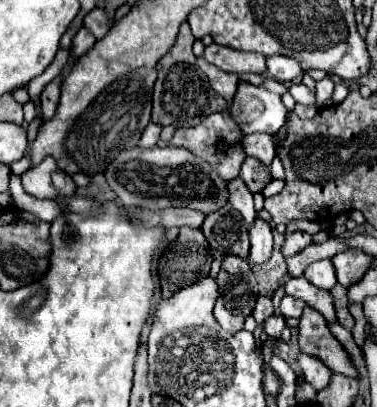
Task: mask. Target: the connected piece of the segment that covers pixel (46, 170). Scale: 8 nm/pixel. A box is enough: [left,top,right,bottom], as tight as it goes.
[21,158,77,198]

